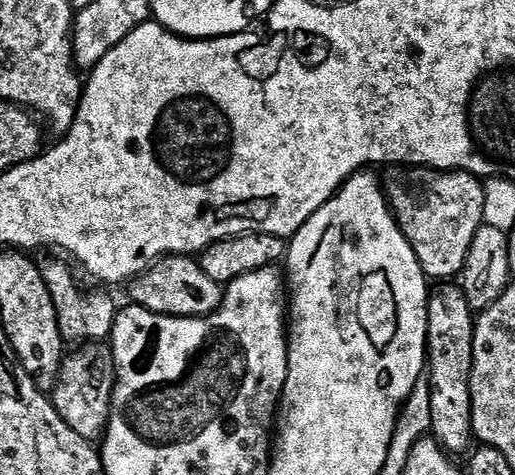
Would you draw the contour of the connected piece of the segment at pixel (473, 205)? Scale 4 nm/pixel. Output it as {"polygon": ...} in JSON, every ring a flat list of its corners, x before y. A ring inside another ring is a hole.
{"polygon":[[398,166,388,171,389,175,384,175,383,189,385,197,389,200,389,209,393,211,394,218,397,219,397,227,403,232,403,236,411,244,411,248,415,252,415,256,419,260,419,264,423,268,426,279,441,278,437,280,453,280,460,275,465,269,465,261,467,260,467,252,471,252,471,242,475,240,475,232,479,232,479,228,485,221,485,213,483,212,483,204,485,203,485,182,477,178,473,174,467,173,465,170,430,170,427,166]]}

